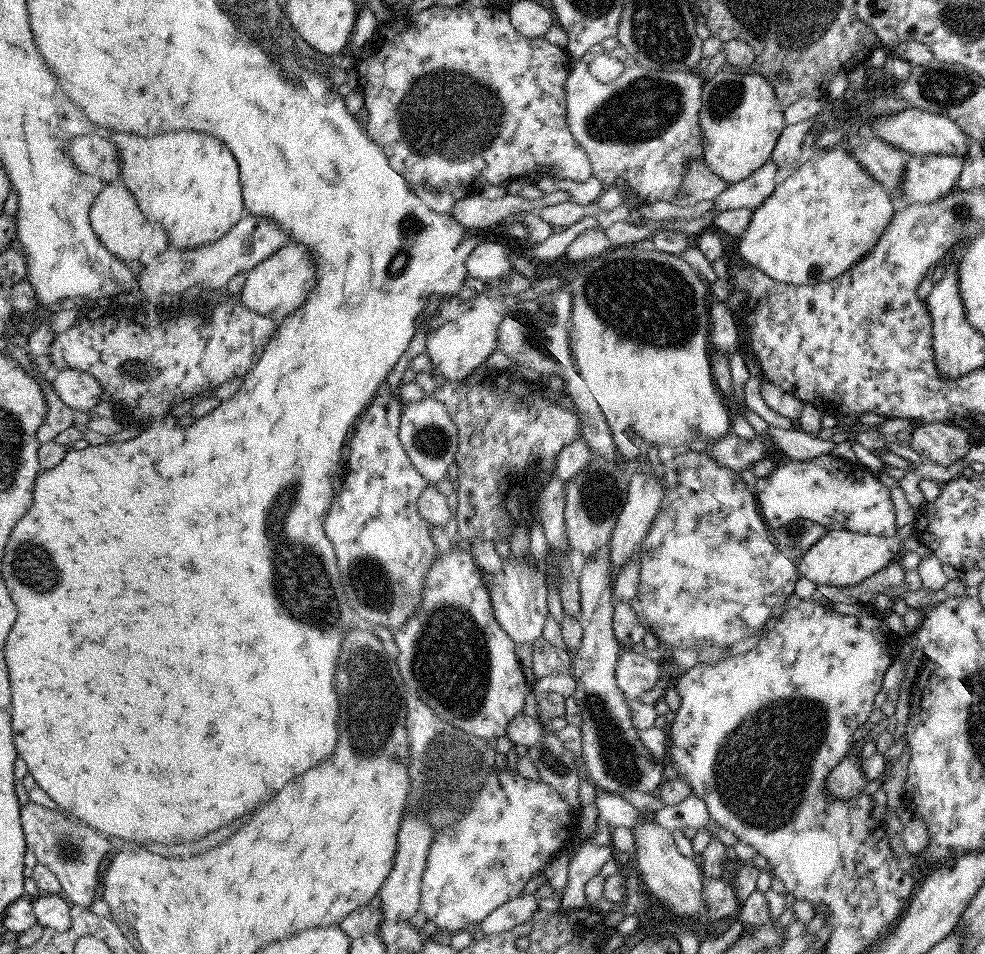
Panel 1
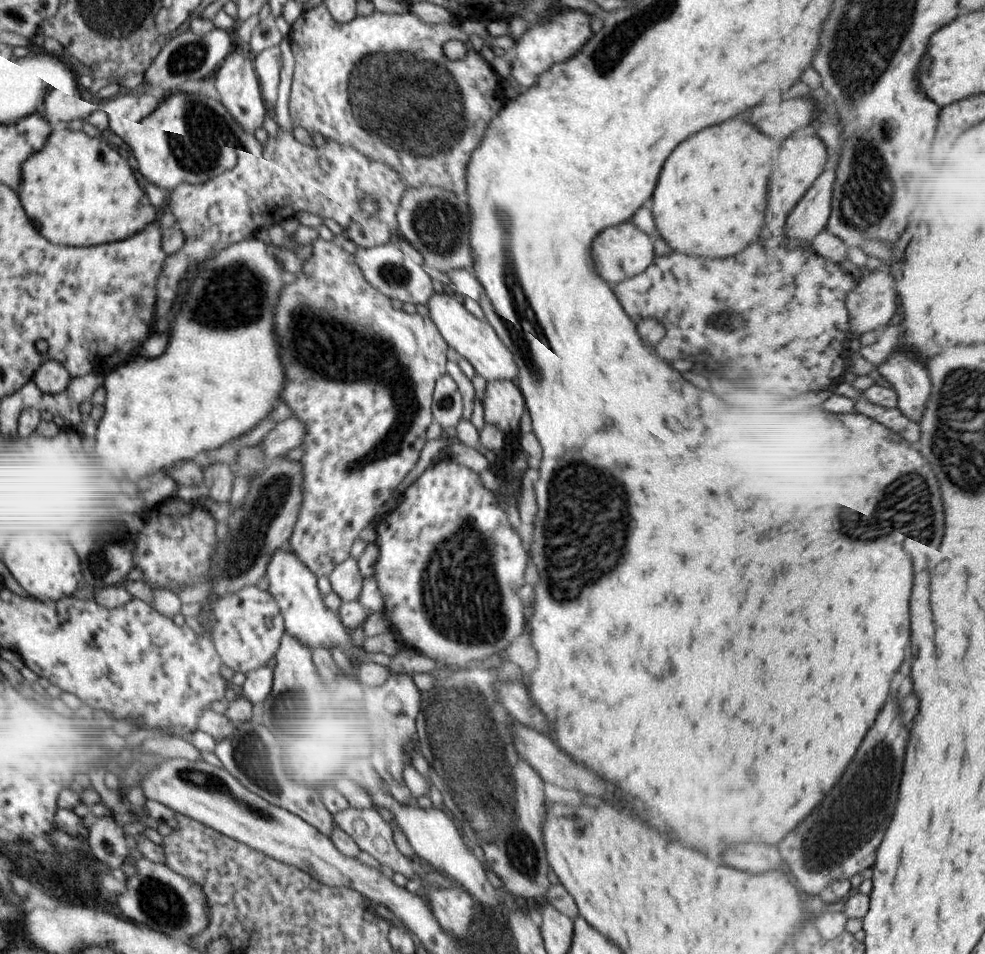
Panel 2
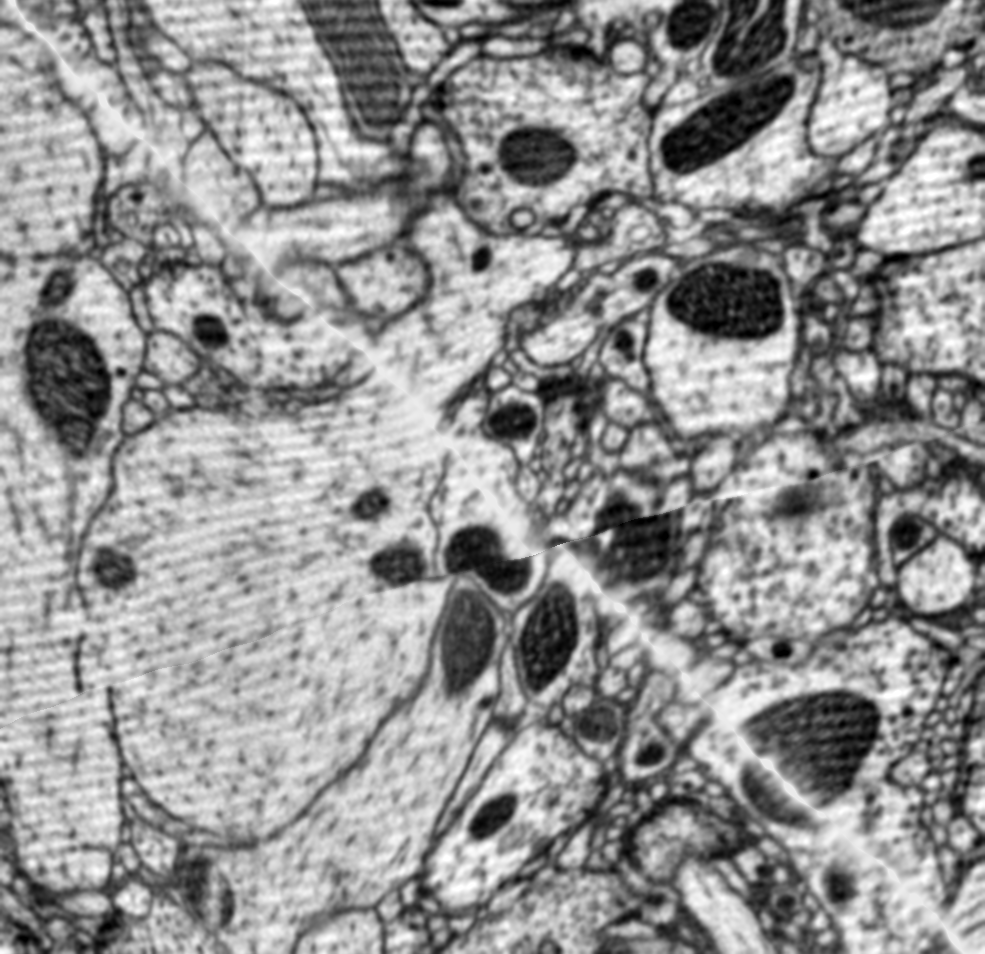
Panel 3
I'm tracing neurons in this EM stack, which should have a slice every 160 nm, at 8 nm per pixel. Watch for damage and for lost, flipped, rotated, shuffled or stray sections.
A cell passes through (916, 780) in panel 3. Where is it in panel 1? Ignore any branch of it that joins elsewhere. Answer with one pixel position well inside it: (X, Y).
(846, 782)

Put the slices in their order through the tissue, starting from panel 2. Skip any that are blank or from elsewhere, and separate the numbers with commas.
2, 1, 3

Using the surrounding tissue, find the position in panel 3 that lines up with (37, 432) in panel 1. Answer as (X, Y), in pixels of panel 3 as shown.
(119, 390)

